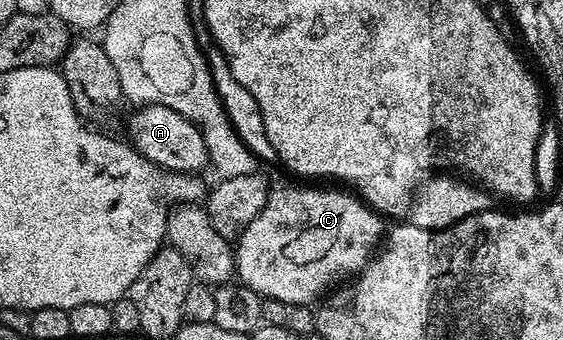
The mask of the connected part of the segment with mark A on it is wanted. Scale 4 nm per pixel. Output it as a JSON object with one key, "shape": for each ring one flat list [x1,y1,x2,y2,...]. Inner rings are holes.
{"shape":[[140,104,127,121,127,133,134,149,147,161,152,161,168,173,198,174,207,169,209,158,201,131,185,115,160,104]]}

